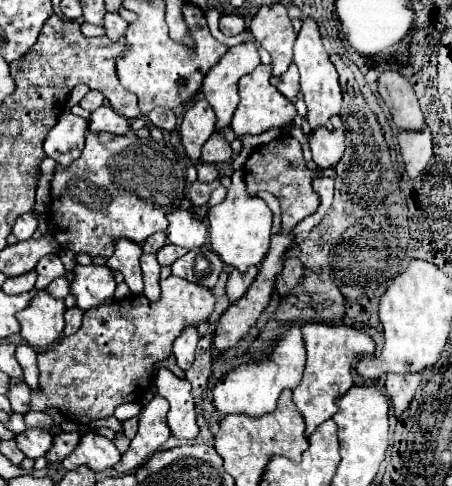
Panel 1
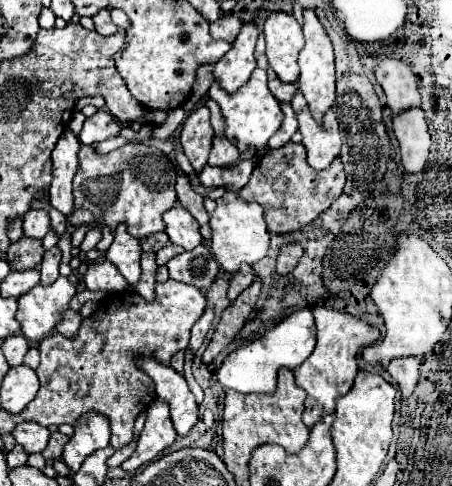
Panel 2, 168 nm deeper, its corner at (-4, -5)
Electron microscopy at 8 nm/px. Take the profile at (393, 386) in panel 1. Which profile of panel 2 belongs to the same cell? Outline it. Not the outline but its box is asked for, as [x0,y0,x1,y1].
[386,357,420,399]

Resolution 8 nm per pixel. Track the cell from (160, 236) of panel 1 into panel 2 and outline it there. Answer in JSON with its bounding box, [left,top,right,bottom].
[140,231,168,253]

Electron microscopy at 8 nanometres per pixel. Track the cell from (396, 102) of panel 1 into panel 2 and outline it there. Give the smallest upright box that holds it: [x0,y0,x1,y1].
[374,59,420,113]

